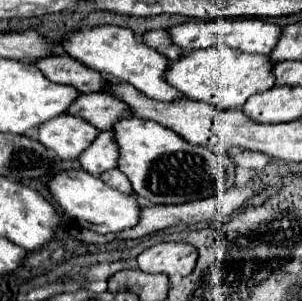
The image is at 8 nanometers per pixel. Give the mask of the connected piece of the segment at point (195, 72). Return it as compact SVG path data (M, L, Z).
M216 46L208 50L192 50L186 52L178 62L170 64L166 70L166 80L172 82L174 88L184 92L190 100L200 100L216 106L218 110L240 108L252 94L264 92L276 84L276 76L272 74L272 62L262 54L244 54L240 50L232 50L228 46Z

